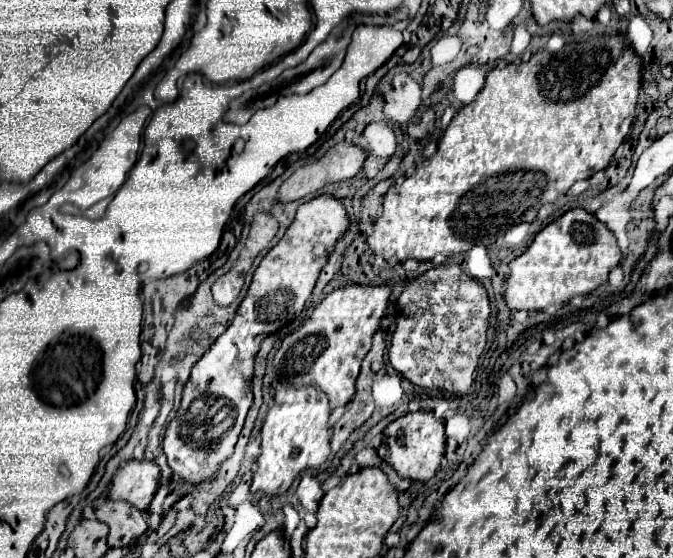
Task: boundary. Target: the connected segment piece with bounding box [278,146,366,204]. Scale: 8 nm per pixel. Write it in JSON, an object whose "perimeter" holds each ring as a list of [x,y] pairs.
{"perimeter":[[[344,146],[328,150],[320,160],[298,168],[278,190],[278,202],[288,204],[306,194],[312,194],[328,184],[344,182],[356,176],[366,160],[360,146]]]}

